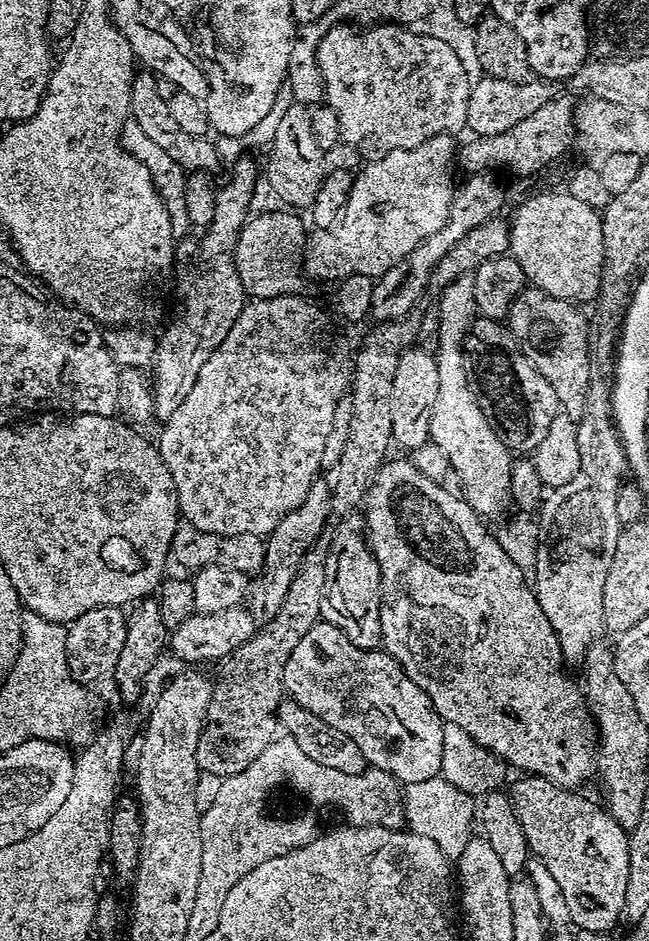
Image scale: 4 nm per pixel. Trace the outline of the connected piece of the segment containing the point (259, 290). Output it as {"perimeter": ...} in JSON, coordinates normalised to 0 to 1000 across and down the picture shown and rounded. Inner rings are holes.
{"perimeter":[[[419,215],[414,221],[396,220],[370,245],[364,257],[364,287],[382,315],[462,315],[479,303],[488,301],[475,282],[484,239],[479,228],[459,221],[442,221],[439,217]]]}

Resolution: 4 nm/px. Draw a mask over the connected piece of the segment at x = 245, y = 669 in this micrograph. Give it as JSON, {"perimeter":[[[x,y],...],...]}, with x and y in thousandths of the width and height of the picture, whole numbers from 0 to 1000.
{"perimeter":[[[481,580],[470,588],[458,608],[450,610],[450,617],[444,628],[441,628],[439,639],[435,640],[433,647],[408,662],[399,670],[390,672],[388,677],[373,687],[367,687],[356,697],[345,698],[337,707],[339,715],[330,718],[327,728],[327,741],[320,747],[320,753],[314,760],[314,767],[308,770],[308,783],[302,794],[302,809],[308,815],[310,821],[320,820],[331,827],[359,825],[404,797],[410,797],[413,790],[421,786],[428,778],[427,757],[433,745],[439,743],[441,734],[438,730],[436,713],[441,709],[442,700],[447,699],[453,687],[465,680],[479,667],[495,658],[493,646],[499,643],[499,620],[502,618],[502,601],[499,600],[502,591],[490,581]]]}

